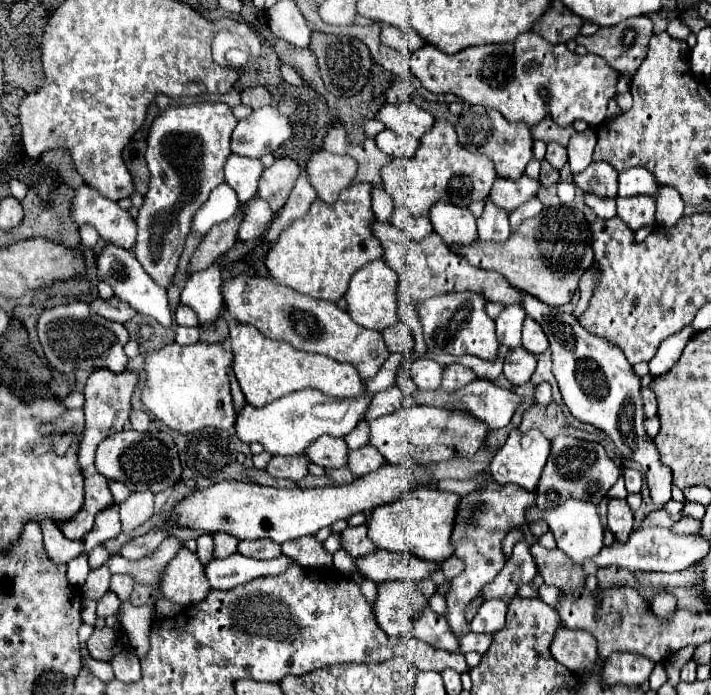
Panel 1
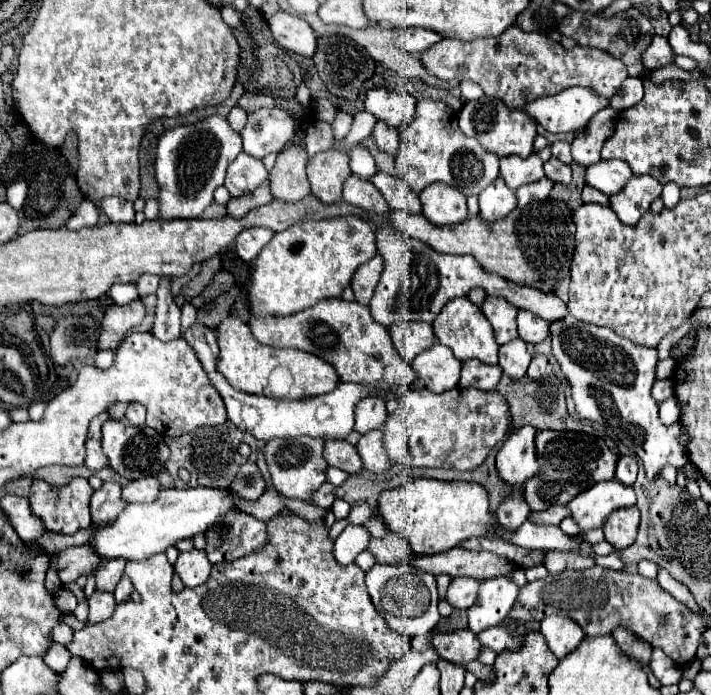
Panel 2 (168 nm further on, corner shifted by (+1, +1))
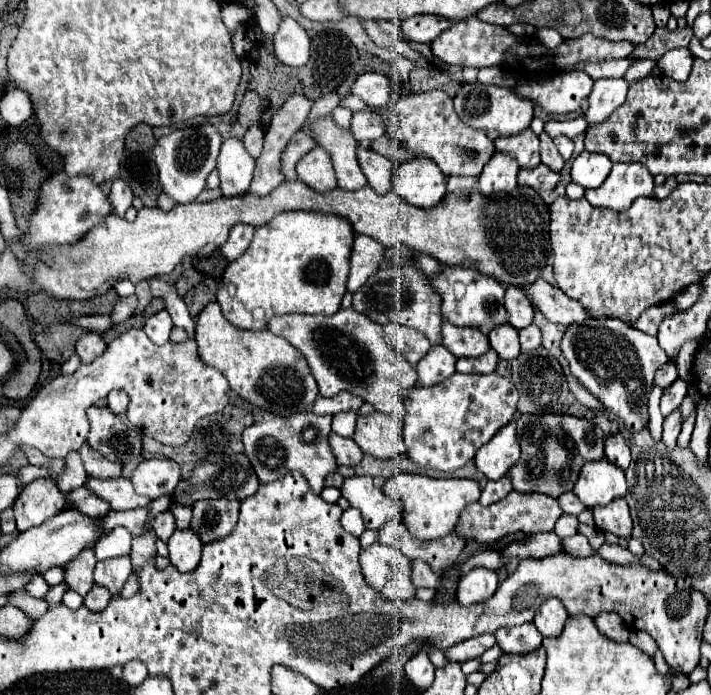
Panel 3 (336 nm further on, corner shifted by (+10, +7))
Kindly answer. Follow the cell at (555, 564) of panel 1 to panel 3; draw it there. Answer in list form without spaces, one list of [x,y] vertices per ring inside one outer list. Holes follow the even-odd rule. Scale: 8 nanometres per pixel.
[[[576,533],[574,537],[568,537],[562,543],[564,543],[564,551],[574,555],[574,557],[588,557],[588,555],[594,553],[588,539],[582,533]]]

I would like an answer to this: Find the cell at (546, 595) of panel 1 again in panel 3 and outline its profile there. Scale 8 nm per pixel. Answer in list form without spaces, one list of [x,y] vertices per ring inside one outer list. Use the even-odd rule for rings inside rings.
[[[472,569],[470,573],[466,573],[460,581],[458,581],[458,589],[456,589],[456,599],[468,607],[472,603],[480,603],[488,597],[492,597],[492,593],[498,587],[498,573],[496,571],[488,571],[488,569]]]

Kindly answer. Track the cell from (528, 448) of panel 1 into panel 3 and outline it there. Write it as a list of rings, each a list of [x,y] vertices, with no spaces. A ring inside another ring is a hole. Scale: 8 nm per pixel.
[[[516,421],[504,425],[488,445],[482,445],[474,457],[476,467],[492,481],[504,477],[508,469],[518,461],[520,445],[516,439]]]

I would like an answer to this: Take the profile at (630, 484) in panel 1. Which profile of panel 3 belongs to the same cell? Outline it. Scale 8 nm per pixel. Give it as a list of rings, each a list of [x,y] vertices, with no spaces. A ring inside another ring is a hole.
[[[620,433],[610,435],[606,439],[604,453],[606,453],[606,459],[612,461],[614,465],[618,465],[620,469],[626,469],[630,465],[630,447],[628,447],[626,439]]]

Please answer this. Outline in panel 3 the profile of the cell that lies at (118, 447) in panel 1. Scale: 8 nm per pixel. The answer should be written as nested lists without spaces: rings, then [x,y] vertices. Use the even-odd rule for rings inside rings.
[[[90,407],[88,419],[90,419],[90,433],[86,443],[106,459],[118,463],[130,463],[142,453],[142,435],[122,415],[114,415],[108,407]]]

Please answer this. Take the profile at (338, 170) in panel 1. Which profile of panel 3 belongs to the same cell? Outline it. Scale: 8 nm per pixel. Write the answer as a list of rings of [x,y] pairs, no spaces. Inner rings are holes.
[[[316,145],[310,153],[306,153],[298,161],[296,173],[300,181],[316,189],[318,193],[336,189],[336,175],[332,169],[332,159],[328,157],[328,151],[324,151],[320,145]]]

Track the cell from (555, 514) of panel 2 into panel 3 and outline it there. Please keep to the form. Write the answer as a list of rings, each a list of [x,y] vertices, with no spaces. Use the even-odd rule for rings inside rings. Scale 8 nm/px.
[[[564,493],[564,495],[560,495],[558,497],[558,503],[560,503],[560,507],[562,507],[562,511],[564,513],[570,513],[570,515],[578,515],[578,513],[582,513],[586,507],[582,505],[582,501],[574,495],[574,493]]]

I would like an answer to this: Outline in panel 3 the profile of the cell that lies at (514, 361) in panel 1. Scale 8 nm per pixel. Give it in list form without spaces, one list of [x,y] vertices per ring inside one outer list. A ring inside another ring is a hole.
[[[508,323],[498,325],[496,329],[492,329],[488,339],[490,339],[490,347],[498,353],[500,359],[516,359],[520,355],[518,331],[512,325]]]

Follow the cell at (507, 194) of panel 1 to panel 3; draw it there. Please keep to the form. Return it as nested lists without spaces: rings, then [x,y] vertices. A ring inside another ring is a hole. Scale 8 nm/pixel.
[[[526,129],[518,137],[498,137],[496,151],[506,151],[512,157],[516,157],[520,167],[536,167],[540,163],[540,141],[538,135],[532,133],[532,129]]]

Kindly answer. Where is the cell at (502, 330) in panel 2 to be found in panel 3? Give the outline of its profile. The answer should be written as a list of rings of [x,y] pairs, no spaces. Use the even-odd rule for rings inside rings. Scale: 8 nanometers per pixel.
[[[442,265],[438,275],[430,275],[428,283],[436,295],[440,295],[442,319],[452,321],[456,327],[474,327],[488,335],[496,325],[508,323],[504,309],[504,285],[494,277],[476,273],[476,269],[464,269],[464,265]]]

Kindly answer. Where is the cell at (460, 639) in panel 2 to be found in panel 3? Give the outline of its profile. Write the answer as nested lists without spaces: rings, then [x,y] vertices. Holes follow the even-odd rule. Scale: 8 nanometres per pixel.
[[[480,635],[480,637],[472,637],[468,641],[462,641],[460,645],[454,645],[450,649],[446,649],[446,655],[450,659],[456,659],[456,661],[464,663],[468,659],[480,657],[486,649],[490,649],[494,645],[496,645],[496,637],[494,635]]]

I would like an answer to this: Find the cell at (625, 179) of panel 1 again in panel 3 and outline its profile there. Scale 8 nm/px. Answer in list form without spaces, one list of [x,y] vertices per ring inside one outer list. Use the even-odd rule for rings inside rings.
[[[582,151],[572,163],[572,181],[584,189],[596,189],[604,183],[612,169],[612,161],[606,155]]]

